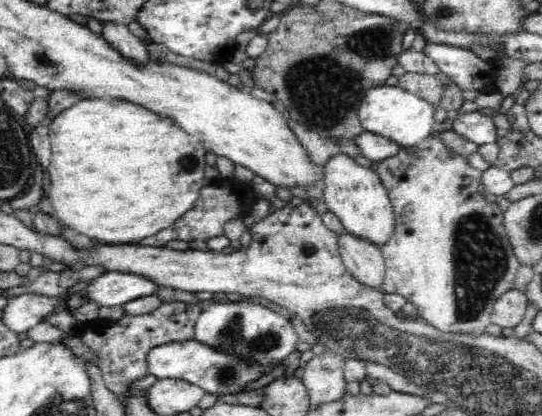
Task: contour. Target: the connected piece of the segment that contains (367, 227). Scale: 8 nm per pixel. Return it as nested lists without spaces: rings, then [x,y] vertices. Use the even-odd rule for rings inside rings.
[[[337,153],[329,158],[325,166],[325,176],[322,177],[323,198],[328,210],[335,214],[344,225],[345,231],[352,236],[363,237],[372,244],[382,247],[384,242],[394,232],[393,206],[375,166],[366,168],[358,165],[354,157]]]

